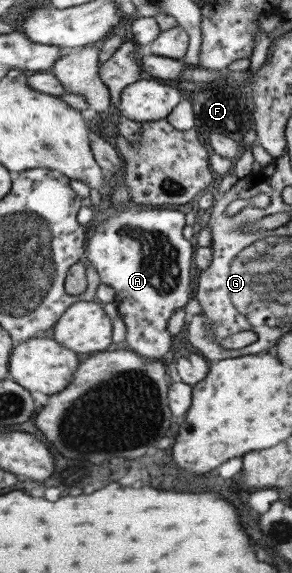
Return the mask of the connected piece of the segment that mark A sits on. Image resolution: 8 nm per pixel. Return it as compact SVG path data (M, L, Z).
M135 203L126 209L113 209L104 224L98 225L87 240L87 261L74 263L66 277L66 293L77 296L89 285L86 265L96 267L102 283L116 289L115 302L127 326L129 349L146 358L166 355L172 345L167 329L176 309L190 299L190 263L194 249L180 231L184 217L178 211L148 211Z

